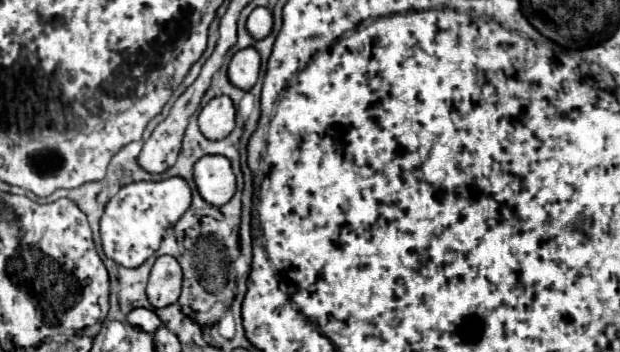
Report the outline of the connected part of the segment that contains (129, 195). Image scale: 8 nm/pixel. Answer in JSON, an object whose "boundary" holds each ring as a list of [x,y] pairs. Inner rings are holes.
{"boundary":[[[181,177],[165,181],[139,181],[121,187],[121,191],[105,205],[101,217],[101,243],[109,259],[123,267],[143,265],[161,245],[167,227],[175,225],[191,205],[191,189]]]}

